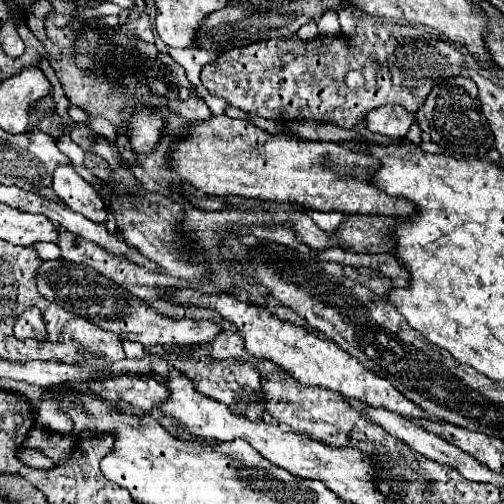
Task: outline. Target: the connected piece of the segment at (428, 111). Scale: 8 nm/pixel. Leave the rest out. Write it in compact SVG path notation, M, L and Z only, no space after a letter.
M454 76L436 84L434 90L430 90L430 96L426 98L424 106L418 108L416 120L422 132L426 132L432 142L444 148L446 156L486 158L490 148L494 146L494 136L480 108L476 84L468 76Z

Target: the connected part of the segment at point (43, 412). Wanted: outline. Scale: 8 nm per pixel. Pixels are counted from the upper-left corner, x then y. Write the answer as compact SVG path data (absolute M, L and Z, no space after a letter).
M44 398L38 404L36 416L38 416L38 424L52 432L68 436L70 430L74 430L72 418L66 414L66 410L60 406L60 400L56 400L56 398Z

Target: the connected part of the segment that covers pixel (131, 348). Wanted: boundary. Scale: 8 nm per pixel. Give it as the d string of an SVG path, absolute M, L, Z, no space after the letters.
M124 342L124 352L126 352L126 358L148 356L148 350L142 344L138 344L138 342Z

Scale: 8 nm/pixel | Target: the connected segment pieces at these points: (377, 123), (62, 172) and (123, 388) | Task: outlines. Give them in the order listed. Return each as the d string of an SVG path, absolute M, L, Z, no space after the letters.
M386 104L366 114L366 128L374 134L390 138L404 138L412 124L414 124L414 114L410 114L402 106Z
M58 166L54 172L54 184L52 184L56 196L74 212L94 220L94 222L106 222L104 202L98 196L98 192L84 182L72 166Z
M124 374L122 378L106 378L88 382L94 394L110 400L110 402L128 402L142 412L158 410L158 402L166 402L166 386L152 376Z

